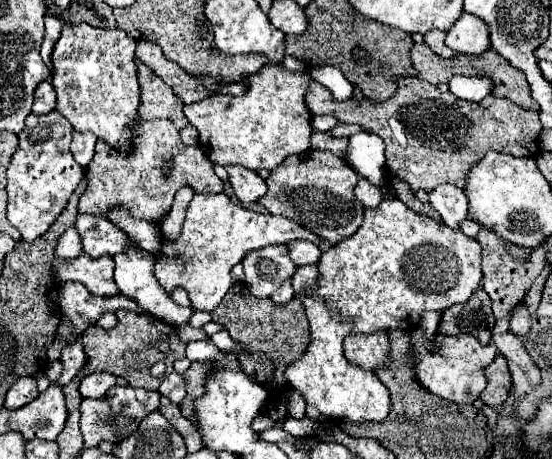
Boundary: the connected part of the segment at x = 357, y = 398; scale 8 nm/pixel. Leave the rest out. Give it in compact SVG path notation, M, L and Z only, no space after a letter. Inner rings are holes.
M399 198L383 200L377 208L365 208L361 228L353 236L327 248L317 264L317 272L317 288L313 294L295 292L295 298L301 300L301 304L305 306L313 338L307 346L307 352L285 370L285 376L289 380L289 386L303 394L309 418L349 418L353 422L381 422L389 414L391 406L389 390L376 374L362 369L344 357L343 340L351 334L373 334L375 330L399 328L413 332L417 330L423 312L443 312L453 304L469 300L483 278L481 246L475 238L469 238L463 232L439 224L429 216L409 210Z

